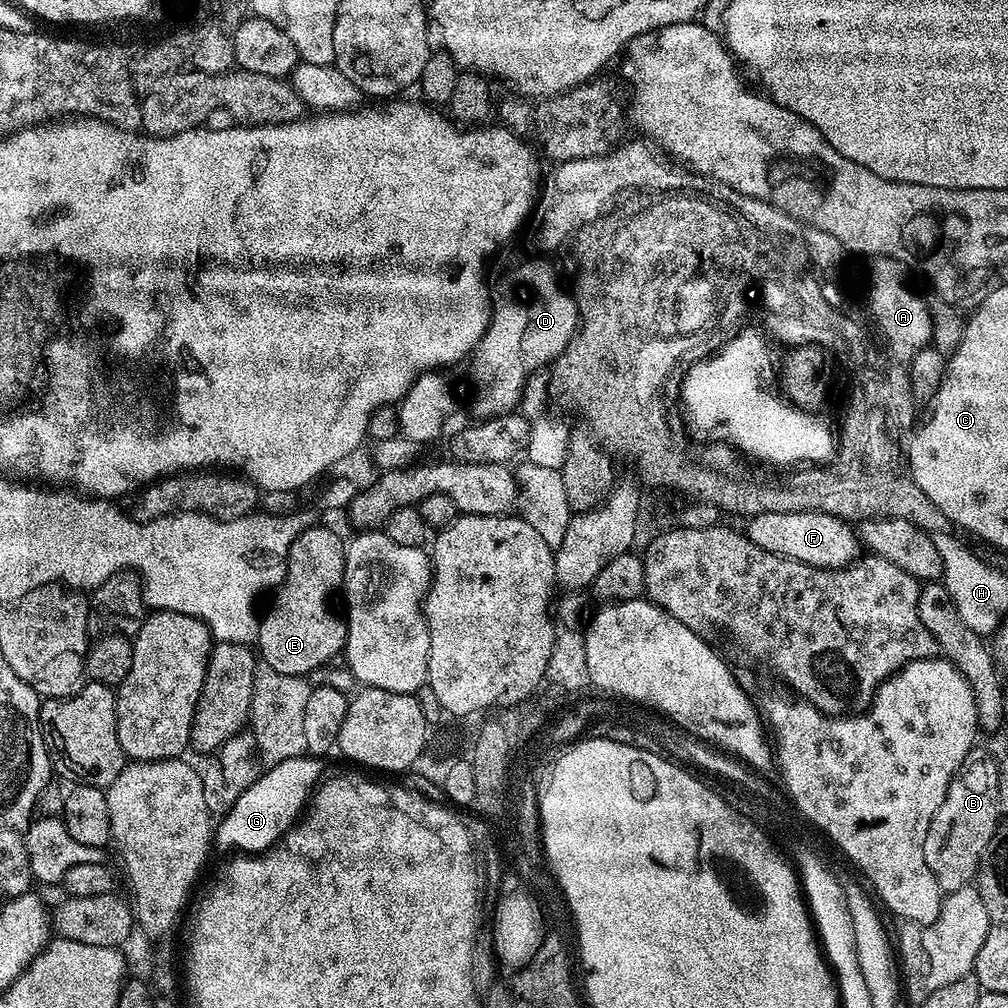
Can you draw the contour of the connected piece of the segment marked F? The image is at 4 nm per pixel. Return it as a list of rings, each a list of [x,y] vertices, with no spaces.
[[[810,511],[794,513],[759,513],[747,521],[746,535],[754,546],[762,546],[775,556],[797,560],[815,568],[848,566],[861,555],[862,541],[857,529],[830,513]]]

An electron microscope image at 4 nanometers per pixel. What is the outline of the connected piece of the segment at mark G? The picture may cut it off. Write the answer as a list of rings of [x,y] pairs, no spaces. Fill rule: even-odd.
[[[310,754],[284,759],[262,778],[255,780],[235,804],[221,817],[214,830],[214,842],[219,850],[258,854],[267,851],[299,819],[317,782],[321,779],[324,762]]]

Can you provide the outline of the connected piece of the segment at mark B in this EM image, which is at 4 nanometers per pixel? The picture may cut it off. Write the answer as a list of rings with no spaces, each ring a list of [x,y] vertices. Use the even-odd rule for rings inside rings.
[[[973,746],[966,754],[962,766],[956,771],[956,777],[946,790],[946,798],[942,798],[942,806],[938,806],[938,810],[932,815],[930,830],[926,830],[926,866],[930,866],[930,874],[934,874],[940,891],[944,894],[967,888],[975,881],[982,854],[990,838],[994,838],[996,826],[1002,819],[998,806],[998,760],[995,755],[992,757],[986,749],[980,747]]]

